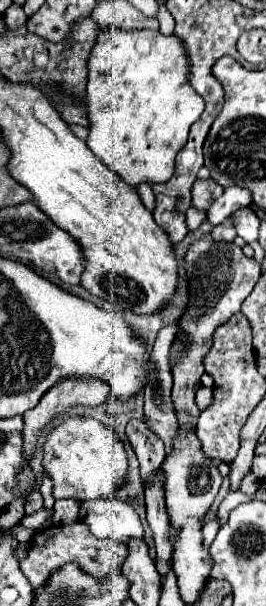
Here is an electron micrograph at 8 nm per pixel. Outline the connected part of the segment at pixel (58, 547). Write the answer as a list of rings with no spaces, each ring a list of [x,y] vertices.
[[[76,521],[70,525],[52,525],[48,529],[36,533],[30,541],[28,555],[20,561],[20,571],[26,575],[26,579],[30,581],[30,585],[34,589],[48,585],[50,575],[56,573],[66,563],[78,563],[78,567],[86,575],[90,575],[98,581],[108,581],[108,579],[120,575],[126,555],[128,555],[128,547],[124,547],[122,543],[110,541],[110,539],[98,539],[90,533],[90,529],[84,521]]]

